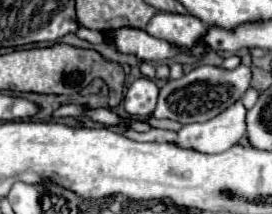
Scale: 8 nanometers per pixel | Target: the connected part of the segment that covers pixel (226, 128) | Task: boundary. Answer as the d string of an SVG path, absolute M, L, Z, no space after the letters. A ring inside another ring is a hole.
M234 103L232 107L228 107L228 111L216 115L214 119L210 121L204 121L204 123L190 123L190 125L184 125L180 131L164 131L164 129L150 129L148 133L138 133L138 131L126 131L124 135L128 135L130 139L134 141L160 141L160 143L174 143L178 147L188 147L188 149L194 149L194 151L204 151L204 153L222 153L226 151L228 147L236 145L244 133L246 133L246 121L244 121L244 115L246 115L246 109L242 103Z

